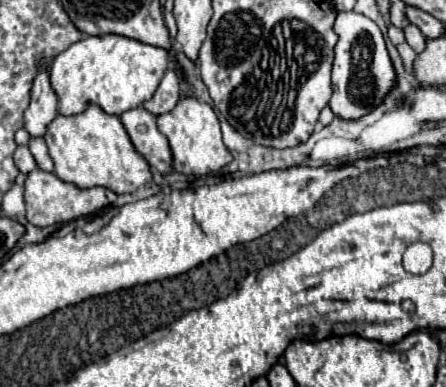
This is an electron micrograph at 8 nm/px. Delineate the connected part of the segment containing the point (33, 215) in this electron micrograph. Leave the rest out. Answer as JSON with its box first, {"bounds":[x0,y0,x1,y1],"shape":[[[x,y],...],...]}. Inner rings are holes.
{"bounds":[24,169,110,227],"shape":[[[34,169],[28,175],[24,185],[24,201],[26,201],[26,219],[36,227],[50,227],[56,223],[68,223],[82,215],[96,215],[100,209],[110,207],[106,189],[78,189],[76,185],[60,181],[54,173],[46,173],[42,169]]]}

